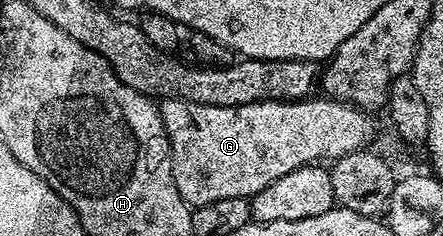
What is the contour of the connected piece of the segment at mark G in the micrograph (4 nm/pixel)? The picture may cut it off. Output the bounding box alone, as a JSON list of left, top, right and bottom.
[158,95,376,207]

